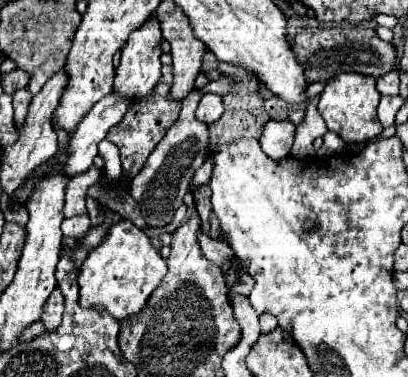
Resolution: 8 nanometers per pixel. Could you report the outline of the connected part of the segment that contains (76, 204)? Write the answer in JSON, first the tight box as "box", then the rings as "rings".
{"box":[65,166,101,216],"rings":[[[91,166],[85,174],[77,174],[77,178],[73,178],[73,180],[69,182],[67,202],[65,202],[65,216],[87,214],[87,208],[85,208],[87,188],[93,186],[95,182],[99,182],[99,178],[101,178],[101,168]]]}

